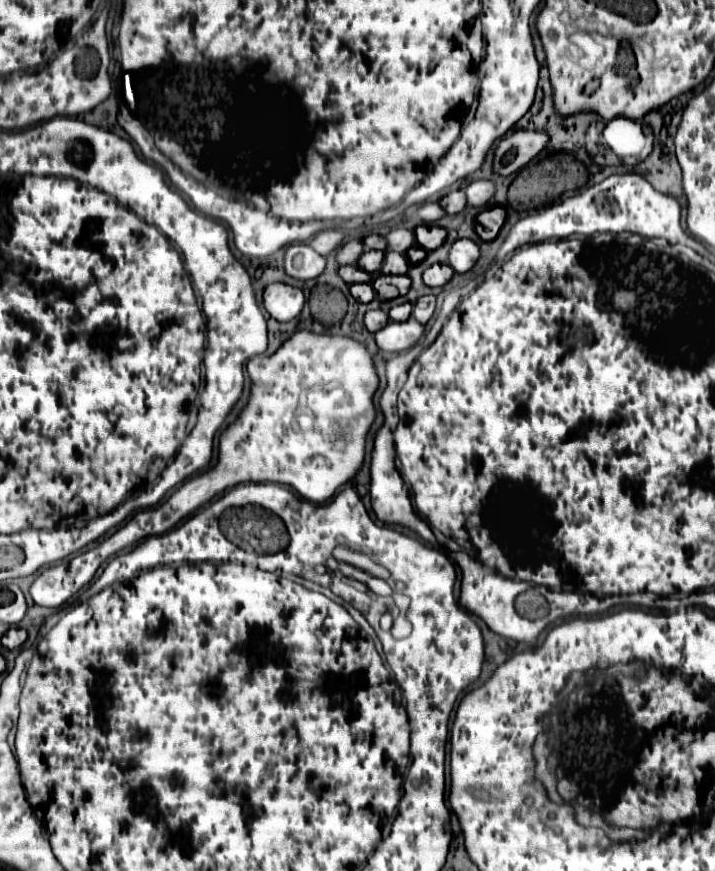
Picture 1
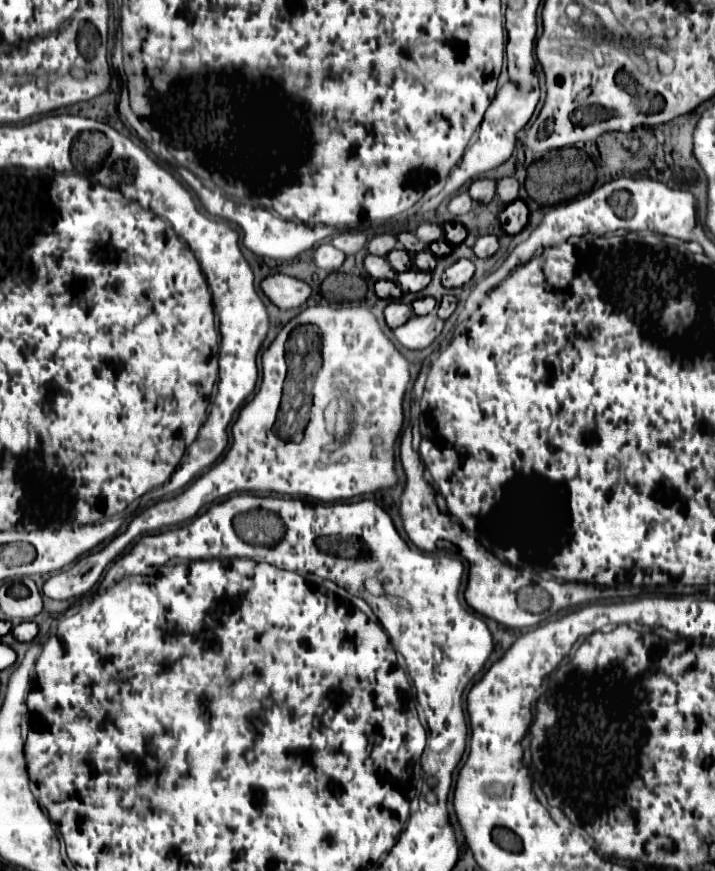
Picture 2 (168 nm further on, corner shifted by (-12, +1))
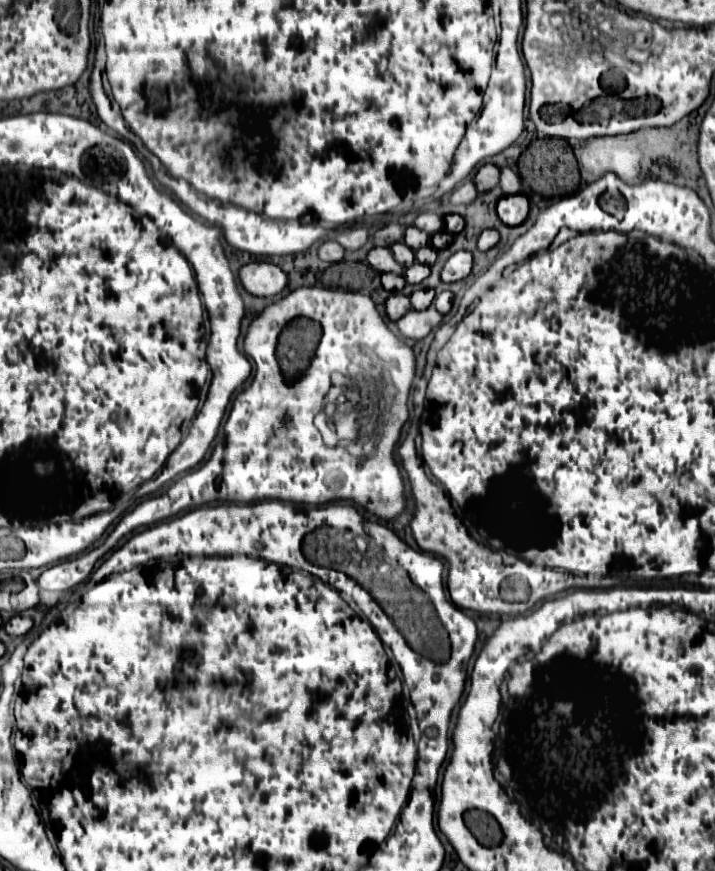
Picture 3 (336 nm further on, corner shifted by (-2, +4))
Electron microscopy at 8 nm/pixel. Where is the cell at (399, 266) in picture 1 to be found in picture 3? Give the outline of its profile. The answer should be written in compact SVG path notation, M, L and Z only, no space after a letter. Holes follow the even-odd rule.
M422 246L418 252L414 252L416 254L416 262L420 262L420 264L426 264L426 266L432 266L434 262L436 262L436 258L438 258L438 250L434 248L434 246Z

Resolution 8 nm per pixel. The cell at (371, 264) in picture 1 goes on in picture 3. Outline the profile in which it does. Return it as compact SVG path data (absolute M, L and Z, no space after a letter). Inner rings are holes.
M404 242L394 244L394 246L392 246L392 254L394 254L396 262L400 262L404 268L408 268L408 266L412 266L412 262L416 262L414 252L412 252Z

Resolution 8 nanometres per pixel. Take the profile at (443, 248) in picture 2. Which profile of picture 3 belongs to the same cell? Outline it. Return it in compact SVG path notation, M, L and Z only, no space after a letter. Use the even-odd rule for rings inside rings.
M442 230L442 232L436 232L436 234L432 234L430 242L432 242L432 246L434 246L436 250L442 250L442 248L446 248L446 246L450 245L453 239L454 234L452 234L452 232L448 232L448 230Z

